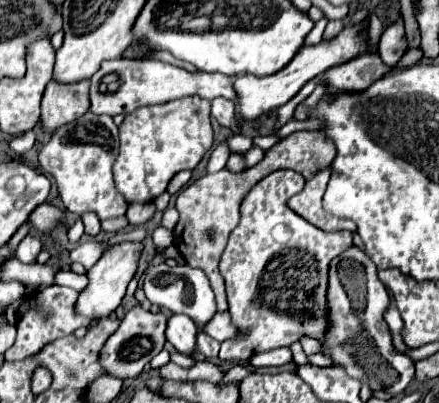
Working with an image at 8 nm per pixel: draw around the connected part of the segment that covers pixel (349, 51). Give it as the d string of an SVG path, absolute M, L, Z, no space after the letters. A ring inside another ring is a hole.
M369 19L361 21L359 25L355 27L347 27L345 31L341 31L341 35L337 35L335 39L331 41L321 41L319 45L313 45L313 47L303 47L291 61L287 67L283 67L281 71L269 75L269 77L253 77L253 75L241 75L235 79L235 93L237 93L237 99L235 99L235 105L237 105L237 113L243 121L255 121L259 119L263 113L269 113L273 109L279 109L283 107L289 99L293 99L299 89L311 81L313 77L321 75L323 71L335 67L335 65L341 65L353 57L357 57L359 53L367 51L367 39L361 39L359 37L359 31L369 23Z

